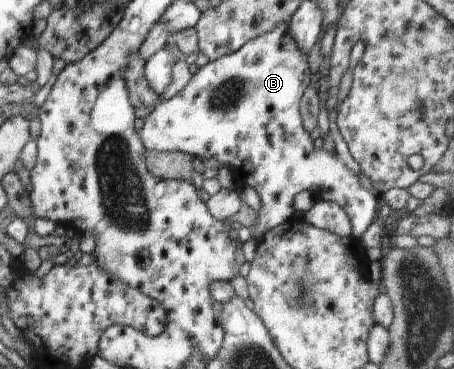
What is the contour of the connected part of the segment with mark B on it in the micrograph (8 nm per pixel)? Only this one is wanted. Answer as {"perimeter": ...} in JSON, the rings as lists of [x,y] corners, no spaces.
{"perimeter":[[[280,23],[280,25],[276,25],[272,31],[268,31],[268,33],[264,33],[264,35],[260,35],[259,37],[256,37],[256,39],[248,41],[246,45],[241,49],[238,49],[234,54],[226,55],[216,61],[210,61],[209,63],[206,63],[204,67],[200,67],[198,71],[192,75],[192,79],[188,81],[188,85],[186,85],[180,93],[174,95],[172,99],[163,100],[159,105],[154,107],[154,111],[152,111],[148,117],[143,119],[144,125],[138,132],[138,136],[140,137],[146,151],[183,152],[190,153],[190,155],[194,155],[194,157],[201,160],[209,160],[211,158],[217,159],[220,163],[224,163],[224,165],[230,169],[230,175],[233,176],[234,183],[237,184],[237,190],[246,187],[254,188],[254,191],[258,193],[258,196],[260,196],[260,199],[262,200],[261,207],[257,211],[258,220],[256,221],[256,225],[251,228],[252,238],[257,241],[261,240],[268,231],[275,229],[278,225],[282,225],[282,223],[286,223],[286,221],[293,216],[297,216],[293,204],[294,197],[305,190],[314,193],[316,197],[321,200],[336,203],[336,205],[342,208],[350,219],[351,235],[356,237],[356,239],[360,239],[360,237],[362,237],[367,231],[368,227],[377,219],[381,197],[373,190],[368,191],[362,187],[358,175],[352,173],[352,171],[347,168],[348,166],[339,158],[336,151],[330,153],[323,148],[315,148],[314,140],[312,140],[310,133],[304,129],[304,123],[301,119],[301,114],[299,113],[299,103],[302,101],[302,97],[306,92],[310,81],[311,73],[309,71],[309,64],[307,63],[307,55],[302,53],[302,51],[296,47],[296,43],[294,43],[294,39],[292,39],[289,33],[289,23]]]}

